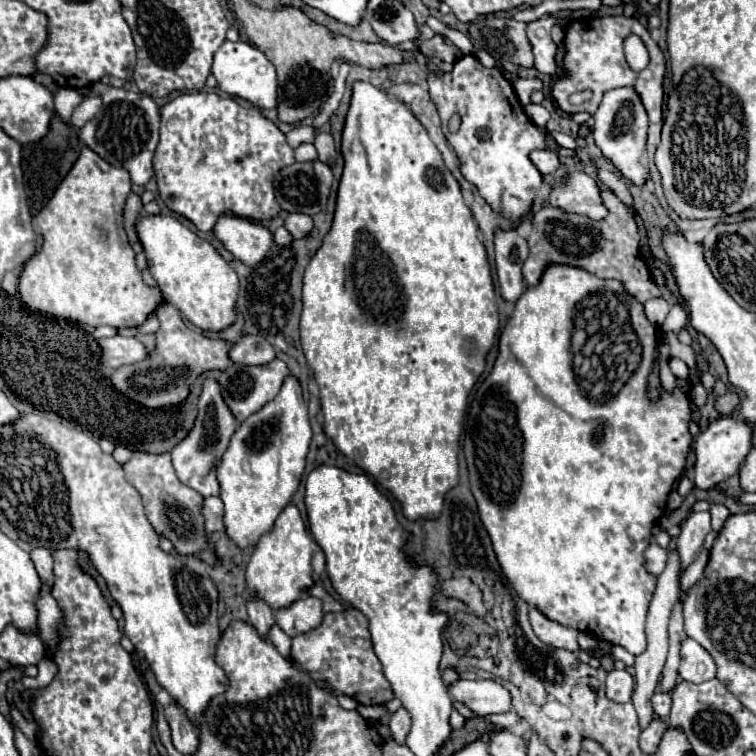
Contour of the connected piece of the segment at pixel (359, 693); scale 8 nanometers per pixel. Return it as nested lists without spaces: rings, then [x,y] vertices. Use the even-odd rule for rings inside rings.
[[[348,608],[344,612],[328,612],[318,628],[292,638],[292,656],[296,666],[306,670],[318,684],[324,680],[332,686],[334,694],[346,694],[358,704],[384,704],[392,698],[388,680],[382,674],[382,664],[374,654],[372,638],[368,632],[368,618],[360,610]]]

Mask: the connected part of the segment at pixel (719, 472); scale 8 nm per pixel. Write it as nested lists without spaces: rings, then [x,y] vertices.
[[[722,416],[714,420],[694,442],[694,452],[696,452],[696,478],[694,484],[702,490],[708,490],[722,480],[730,478],[732,474],[738,472],[742,466],[742,460],[746,460],[748,452],[752,450],[752,424],[742,420],[740,416]]]

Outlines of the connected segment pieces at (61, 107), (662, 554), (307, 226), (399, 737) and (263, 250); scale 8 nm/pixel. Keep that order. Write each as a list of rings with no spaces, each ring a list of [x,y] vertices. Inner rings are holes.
[[[60,88],[54,96],[54,108],[56,108],[56,114],[62,116],[62,120],[66,120],[66,124],[70,124],[70,118],[72,118],[72,112],[78,104],[82,104],[84,96],[74,90],[74,88]]]
[[[652,542],[652,544],[646,548],[644,558],[646,558],[646,562],[644,562],[646,570],[648,570],[650,574],[654,574],[654,576],[660,576],[662,570],[664,570],[664,566],[666,566],[668,552],[666,552],[664,548],[660,548],[656,542]]]
[[[290,214],[284,222],[284,228],[294,236],[294,238],[304,238],[312,230],[312,218],[306,214]]]
[[[398,708],[394,714],[390,714],[390,730],[394,740],[398,744],[404,744],[404,738],[410,732],[410,714],[406,712],[406,708]]]
[[[220,216],[214,234],[226,250],[246,266],[258,264],[274,244],[272,232],[266,226],[238,216]]]

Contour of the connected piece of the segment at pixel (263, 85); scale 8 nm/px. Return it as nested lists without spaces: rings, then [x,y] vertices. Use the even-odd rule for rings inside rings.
[[[226,40],[214,54],[212,74],[218,80],[218,88],[230,96],[244,98],[258,108],[274,108],[276,106],[276,70],[272,62],[252,44],[248,42],[230,42]]]

